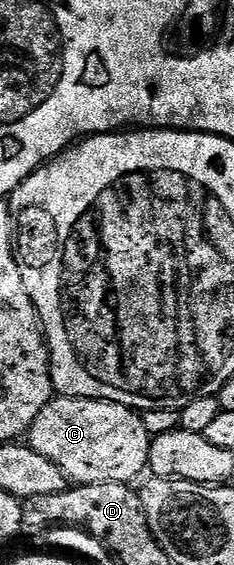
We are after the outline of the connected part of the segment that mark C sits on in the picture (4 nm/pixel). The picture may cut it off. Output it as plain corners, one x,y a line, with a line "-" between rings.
55,397
43,409
43,413
39,413
39,417
35,417
35,421
29,427
27,432
28,446
32,447
35,453
39,453
43,457
47,457
47,461
51,461
64,473
65,478
77,485
84,485
87,483
127,483
132,484
133,478
142,470
143,472
149,465
149,444
151,436
147,433
145,428
145,420
138,412
131,407
124,407
118,403
112,403
106,399
67,399
64,397

